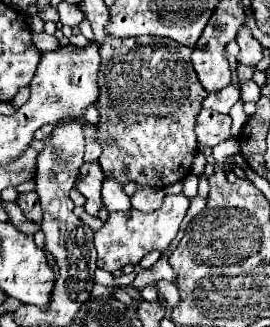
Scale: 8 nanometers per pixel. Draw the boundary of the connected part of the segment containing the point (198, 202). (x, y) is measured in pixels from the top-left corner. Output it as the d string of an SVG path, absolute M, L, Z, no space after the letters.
M198 194L191 200L189 210L187 211L187 214L181 223L180 231L175 238L177 243L180 242L183 234L185 234L185 228L187 227L187 224L189 224L189 222L191 222L191 220L196 217L196 214L198 214L199 211L205 208L206 203L207 201Z

